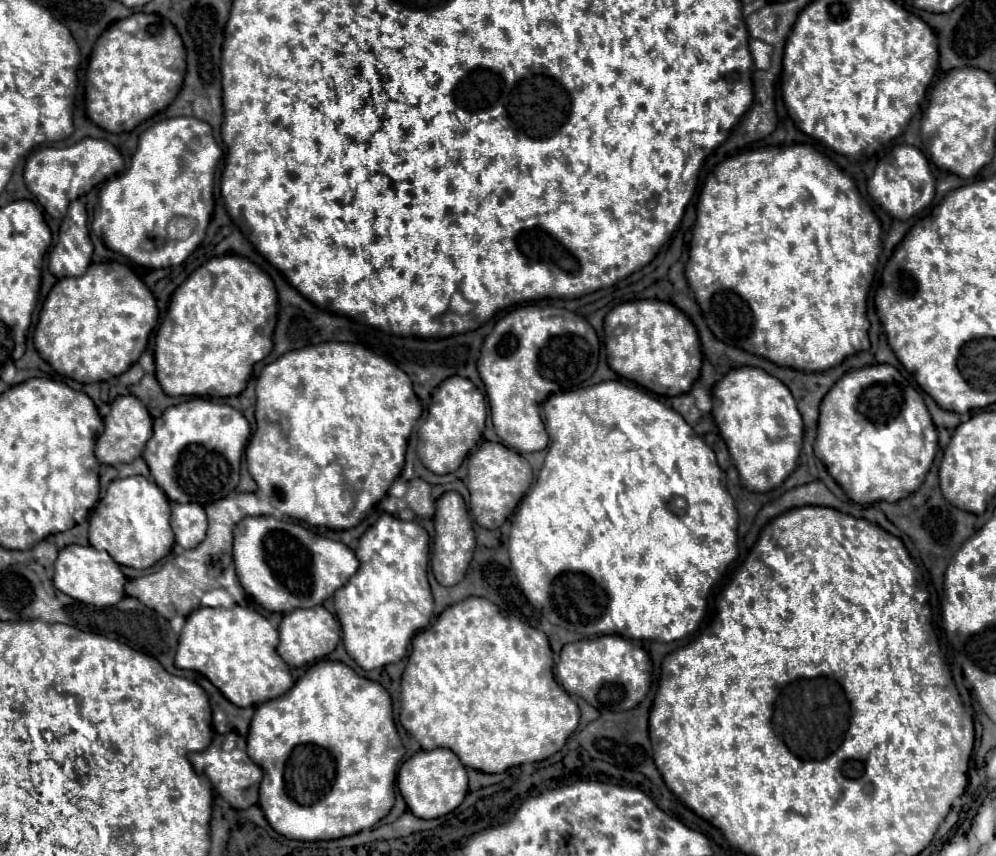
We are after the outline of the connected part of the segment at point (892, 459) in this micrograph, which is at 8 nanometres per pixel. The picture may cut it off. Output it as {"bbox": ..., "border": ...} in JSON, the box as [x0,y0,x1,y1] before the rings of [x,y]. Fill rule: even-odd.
{"bbox":[815,365,937,505],"border":[[[871,365],[851,369],[823,397],[819,408],[819,433],[815,455],[825,463],[829,475],[841,485],[849,499],[861,505],[875,501],[899,501],[923,483],[937,451],[937,431],[921,395],[907,385],[893,365]]]}

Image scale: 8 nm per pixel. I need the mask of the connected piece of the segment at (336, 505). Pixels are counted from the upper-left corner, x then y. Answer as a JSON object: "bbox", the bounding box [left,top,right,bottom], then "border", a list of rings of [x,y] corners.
{"bbox":[247,343,421,529],"border":[[[319,343],[319,345],[309,345],[299,351],[289,351],[281,355],[277,361],[269,363],[263,367],[259,379],[257,379],[257,407],[255,407],[255,419],[257,419],[257,433],[253,435],[249,447],[247,447],[247,463],[249,463],[249,473],[253,475],[261,499],[271,503],[275,509],[279,509],[283,515],[289,515],[293,519],[305,521],[311,527],[329,527],[329,529],[351,529],[355,527],[367,509],[371,509],[381,497],[385,497],[389,485],[397,479],[397,475],[403,469],[405,463],[405,449],[407,449],[407,439],[413,431],[413,425],[421,417],[421,403],[417,395],[413,393],[411,379],[407,373],[403,373],[397,365],[389,363],[387,359],[375,355],[373,351],[365,349],[359,343]]]}

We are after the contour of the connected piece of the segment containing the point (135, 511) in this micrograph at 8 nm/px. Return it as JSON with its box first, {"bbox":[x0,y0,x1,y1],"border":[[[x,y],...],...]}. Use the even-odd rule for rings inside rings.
{"bbox":[89,475,175,569],"border":[[[141,475],[115,479],[97,503],[95,515],[89,517],[89,543],[95,549],[105,549],[119,565],[147,569],[171,553],[175,535],[169,517],[169,499],[151,479]]]}

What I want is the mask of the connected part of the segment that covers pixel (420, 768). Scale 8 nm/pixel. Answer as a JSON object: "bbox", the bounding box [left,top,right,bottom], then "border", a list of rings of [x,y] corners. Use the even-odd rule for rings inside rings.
{"bbox":[397,747,469,819],"border":[[[445,747],[419,751],[413,757],[409,757],[397,773],[397,785],[409,811],[421,819],[435,819],[435,817],[443,817],[451,813],[463,803],[469,791],[467,769],[459,761],[459,757],[451,749],[445,749]]]}

